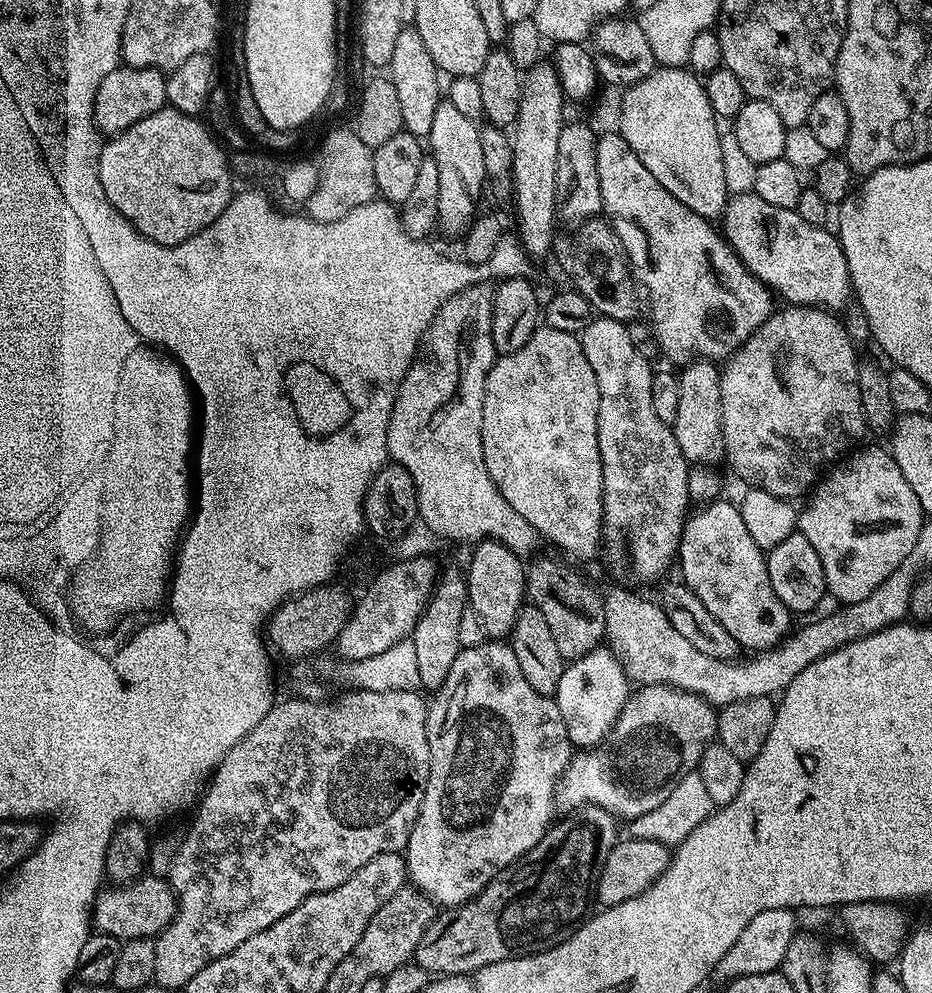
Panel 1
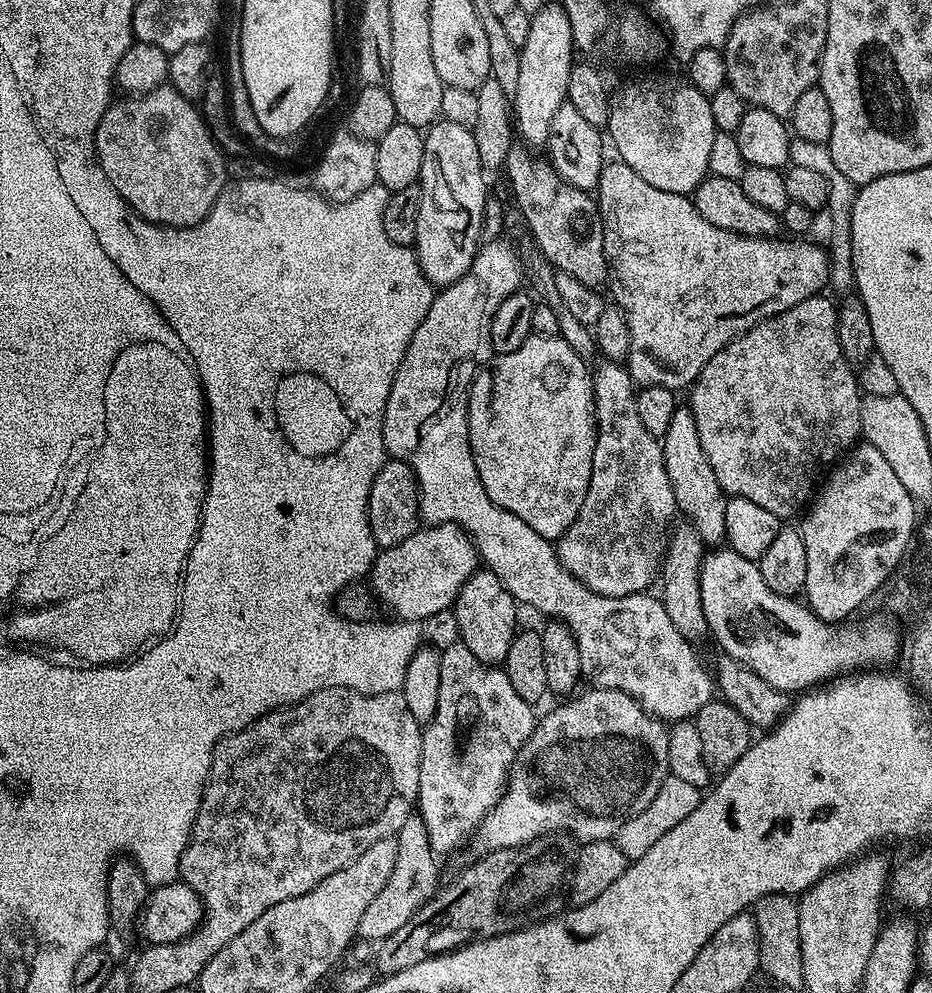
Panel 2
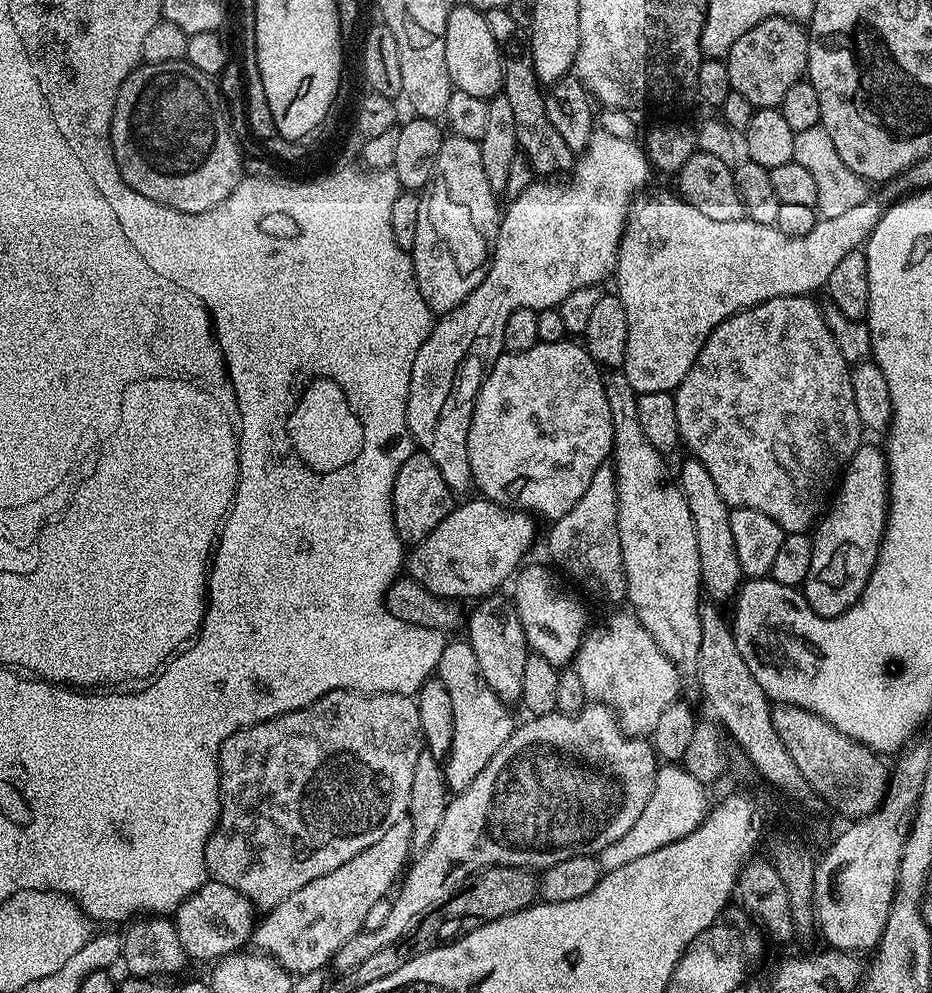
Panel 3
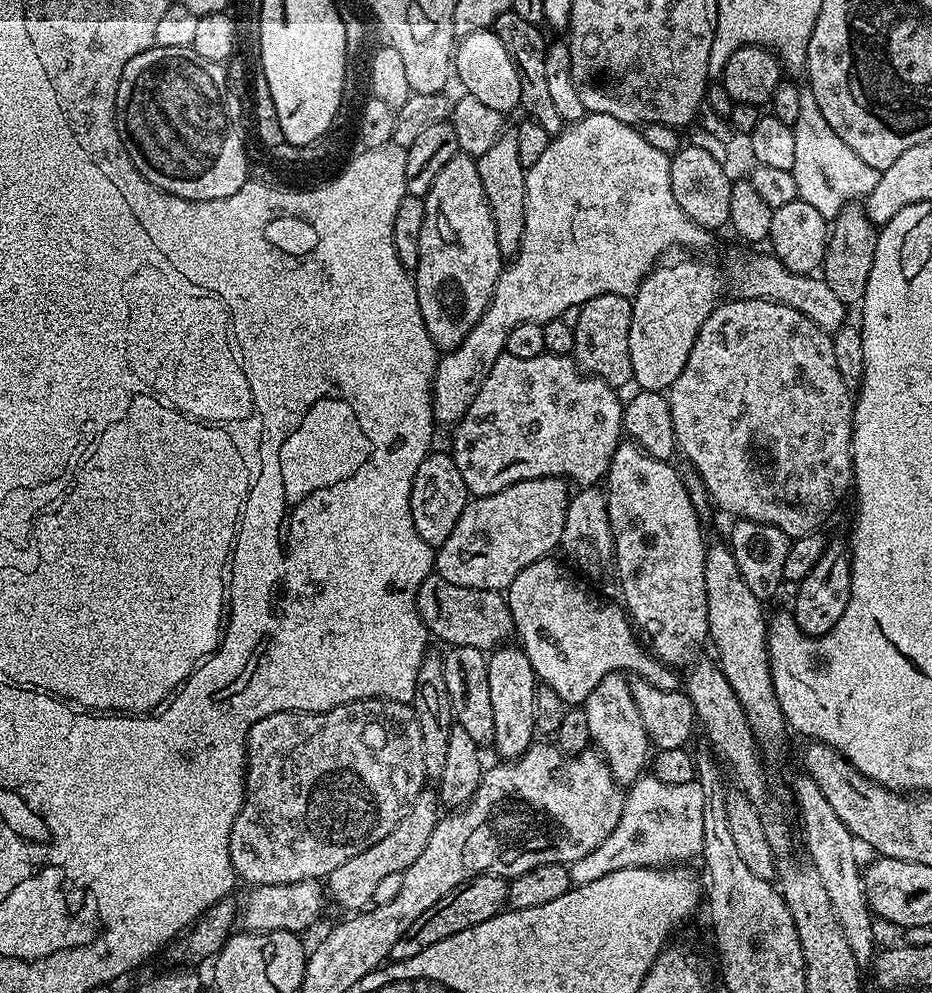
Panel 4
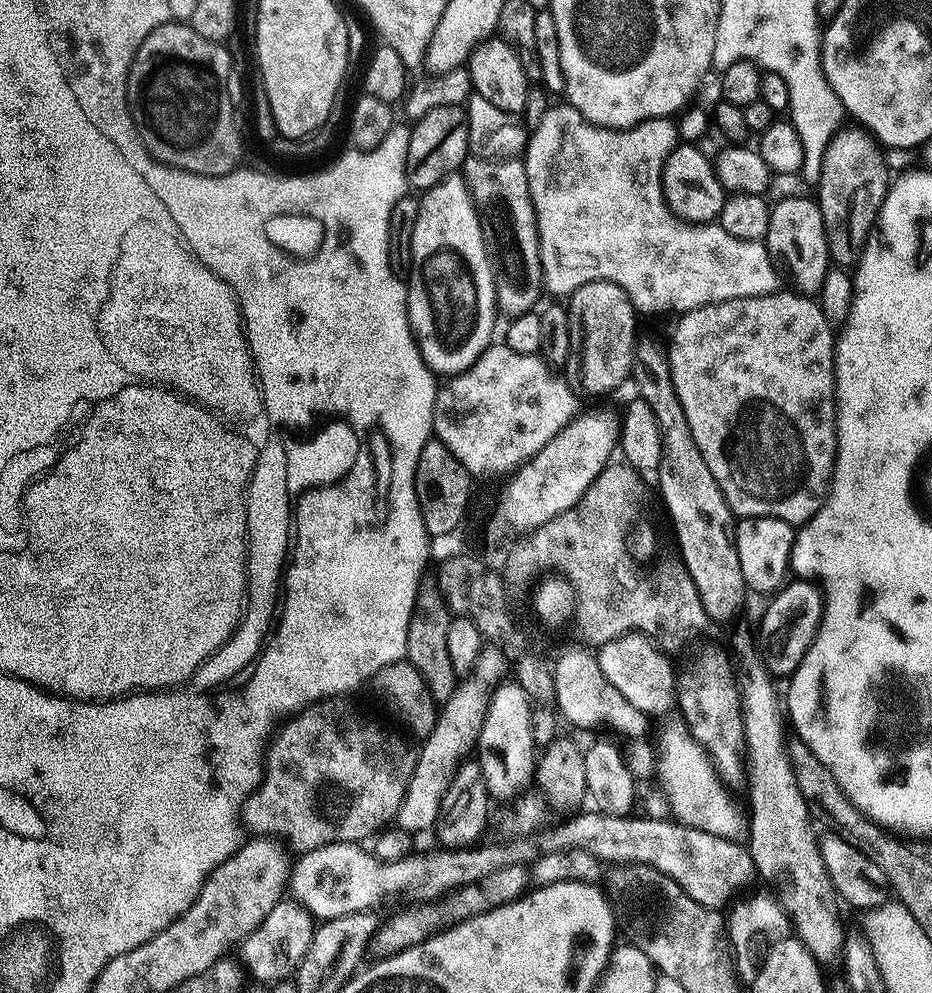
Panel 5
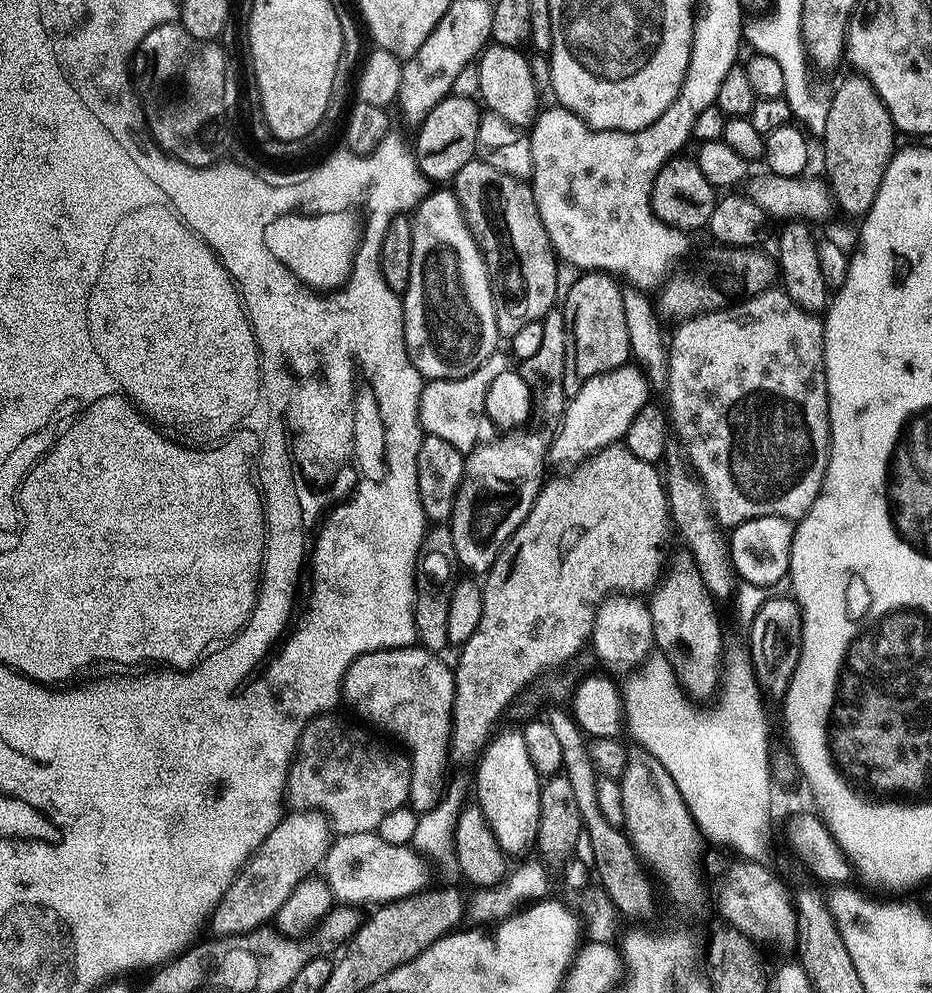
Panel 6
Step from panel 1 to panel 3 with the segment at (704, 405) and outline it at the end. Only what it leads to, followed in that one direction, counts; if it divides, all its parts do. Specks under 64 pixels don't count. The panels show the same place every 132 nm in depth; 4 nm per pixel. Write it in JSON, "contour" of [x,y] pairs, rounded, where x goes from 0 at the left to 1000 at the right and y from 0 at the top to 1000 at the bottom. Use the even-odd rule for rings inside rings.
{"contour":[[[745,461],[730,471],[727,486],[736,502],[736,510],[740,510],[740,522],[745,522],[745,538],[749,542],[749,570],[751,586],[759,603],[764,606],[784,605],[794,595],[800,581],[796,574],[796,566],[792,566],[792,553],[788,550],[788,537],[783,535],[783,513],[770,497],[770,489],[766,489],[766,481],[762,481],[762,473],[753,469]]]}

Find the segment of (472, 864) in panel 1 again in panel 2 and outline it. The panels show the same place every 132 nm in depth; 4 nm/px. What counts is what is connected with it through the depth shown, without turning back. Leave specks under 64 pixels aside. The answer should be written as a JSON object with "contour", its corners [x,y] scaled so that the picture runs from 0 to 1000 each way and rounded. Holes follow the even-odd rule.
{"contour":[[[492,647],[482,649],[473,656],[474,663],[474,687],[470,695],[470,715],[466,723],[454,734],[455,746],[453,747],[453,767],[451,768],[451,800],[448,803],[448,821],[455,826],[455,831],[459,837],[459,850],[464,857],[469,860],[485,858],[488,854],[494,854],[506,841],[512,841],[513,835],[518,831],[519,826],[528,819],[532,809],[541,803],[541,796],[545,792],[545,782],[550,776],[552,770],[557,766],[558,756],[562,748],[571,744],[571,737],[574,736],[577,728],[576,718],[571,718],[572,710],[547,691],[547,683],[540,672],[518,669],[514,662],[504,657],[500,650]]]}

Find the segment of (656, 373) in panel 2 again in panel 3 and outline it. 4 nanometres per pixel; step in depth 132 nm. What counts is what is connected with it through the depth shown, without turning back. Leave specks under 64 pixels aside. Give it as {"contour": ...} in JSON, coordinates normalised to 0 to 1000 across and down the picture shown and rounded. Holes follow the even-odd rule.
{"contour":[[[691,191],[683,195],[678,201],[678,206],[674,208],[674,223],[670,225],[670,239],[665,242],[663,264],[659,275],[659,283],[661,282],[659,294],[660,297],[664,298],[667,308],[672,312],[672,324],[674,325],[674,354],[670,358],[667,373],[675,383],[676,389],[680,389],[680,393],[685,397],[689,395],[724,396],[725,390],[736,381],[740,369],[745,369],[758,340],[762,340],[762,336],[775,324],[779,324],[779,320],[783,320],[802,310],[813,308],[826,300],[876,296],[879,290],[881,293],[887,287],[891,276],[899,268],[899,264],[903,264],[903,260],[908,260],[908,256],[920,253],[930,243],[931,238],[938,232],[938,228],[942,228],[951,208],[950,202],[932,199],[921,203],[921,207],[915,207],[913,211],[907,211],[905,216],[899,216],[899,220],[877,221],[873,232],[869,232],[869,236],[849,238],[848,236],[839,236],[839,232],[835,232],[832,226],[819,226],[802,220],[784,222],[783,224],[769,224],[766,220],[752,216],[747,208],[740,207],[740,203],[736,203],[733,197],[724,192],[721,192],[722,194],[695,192]]]}

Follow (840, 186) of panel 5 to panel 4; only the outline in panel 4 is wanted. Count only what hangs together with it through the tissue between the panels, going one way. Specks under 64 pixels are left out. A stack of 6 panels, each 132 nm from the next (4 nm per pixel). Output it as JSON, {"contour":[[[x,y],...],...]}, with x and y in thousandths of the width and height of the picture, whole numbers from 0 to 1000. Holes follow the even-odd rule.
{"contour":[[[911,203],[892,223],[888,235],[888,250],[884,254],[882,277],[891,292],[907,308],[922,307],[929,296],[929,285],[933,280],[933,268],[938,268],[941,227],[927,213],[926,204]]]}

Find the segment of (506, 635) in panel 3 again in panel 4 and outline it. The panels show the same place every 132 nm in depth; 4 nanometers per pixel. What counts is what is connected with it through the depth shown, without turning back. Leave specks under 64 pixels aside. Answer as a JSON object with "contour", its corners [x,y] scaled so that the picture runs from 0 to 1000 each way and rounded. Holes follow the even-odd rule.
{"contour":[[[536,651],[524,661],[524,682],[526,683],[526,711],[530,715],[530,739],[527,752],[532,753],[533,762],[552,765],[559,761],[573,748],[576,740],[573,731],[573,699],[577,688],[573,672],[570,671],[565,659],[558,651]]]}

